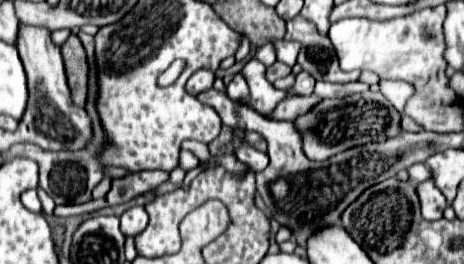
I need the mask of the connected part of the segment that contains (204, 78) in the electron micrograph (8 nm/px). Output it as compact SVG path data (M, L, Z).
M199 69L193 77L191 77L191 83L187 87L187 91L191 95L199 95L201 91L207 91L213 87L213 81L215 81L215 71L211 69Z

